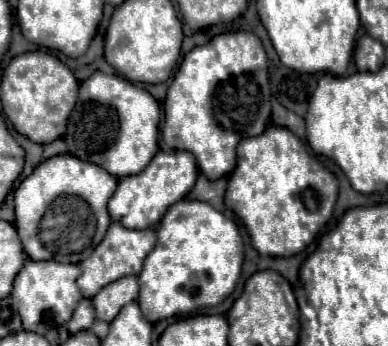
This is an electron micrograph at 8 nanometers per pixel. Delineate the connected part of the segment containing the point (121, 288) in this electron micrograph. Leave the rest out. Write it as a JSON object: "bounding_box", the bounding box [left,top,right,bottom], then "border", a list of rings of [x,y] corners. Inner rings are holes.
{"bounding_box":[92,276,138,322],"border":[[[124,276],[116,282],[110,282],[92,298],[92,304],[96,308],[96,318],[104,322],[112,322],[112,318],[116,318],[120,308],[136,298],[138,298],[136,276]]]}

